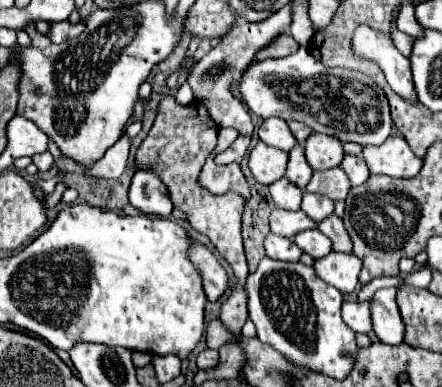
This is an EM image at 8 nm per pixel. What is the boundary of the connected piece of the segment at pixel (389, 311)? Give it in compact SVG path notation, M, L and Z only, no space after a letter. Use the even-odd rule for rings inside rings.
M379 289L371 297L371 317L375 335L387 345L401 345L405 335L405 323L395 303L397 289Z

